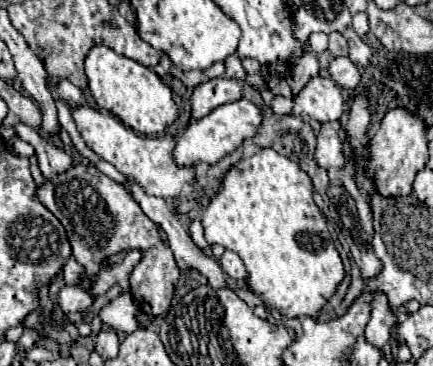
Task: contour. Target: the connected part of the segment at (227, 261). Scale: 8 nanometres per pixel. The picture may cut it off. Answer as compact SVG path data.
M225 250L225 252L223 252L223 256L219 258L219 264L221 264L223 272L225 272L225 274L229 274L233 280L243 282L243 280L247 278L245 264L243 264L243 260L241 260L241 258L239 258L235 252Z

